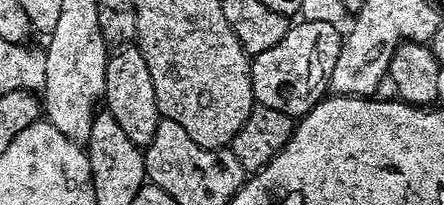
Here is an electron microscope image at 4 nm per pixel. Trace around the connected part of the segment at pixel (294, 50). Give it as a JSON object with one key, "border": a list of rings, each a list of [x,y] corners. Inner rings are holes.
{"border":[[[300,21],[300,24],[289,26],[286,37],[274,45],[274,49],[266,49],[266,53],[251,56],[252,65],[252,97],[259,106],[278,109],[278,113],[286,113],[293,117],[303,117],[320,102],[322,92],[328,87],[328,78],[334,69],[334,61],[338,61],[342,42],[341,28],[334,23],[318,21]]]}

